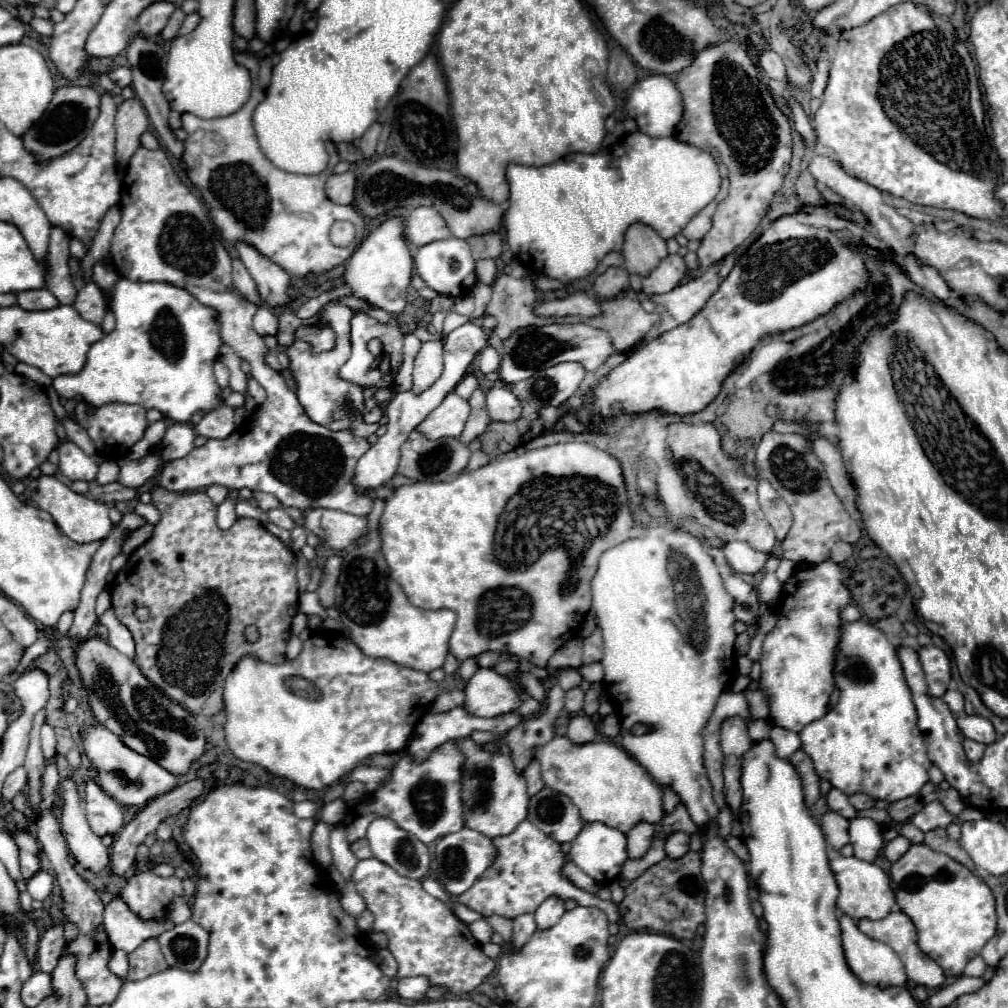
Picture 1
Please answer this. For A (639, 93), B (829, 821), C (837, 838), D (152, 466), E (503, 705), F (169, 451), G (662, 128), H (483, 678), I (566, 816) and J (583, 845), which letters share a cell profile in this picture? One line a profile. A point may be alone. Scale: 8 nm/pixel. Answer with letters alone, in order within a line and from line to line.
A G
B C
D
E H
F
I
J

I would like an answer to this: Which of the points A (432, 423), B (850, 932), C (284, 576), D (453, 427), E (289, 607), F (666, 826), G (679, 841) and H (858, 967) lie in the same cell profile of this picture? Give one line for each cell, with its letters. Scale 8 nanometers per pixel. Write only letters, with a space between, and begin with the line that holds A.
A D
B H
C E
F
G

